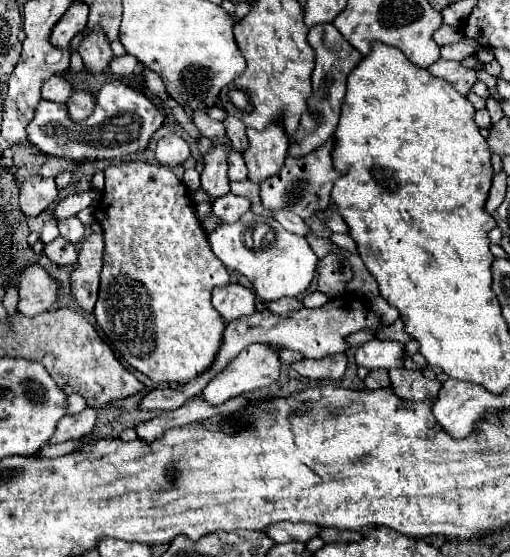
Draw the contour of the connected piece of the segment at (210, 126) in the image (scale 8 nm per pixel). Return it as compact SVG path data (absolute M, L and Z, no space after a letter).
M194 110L194 114L192 114L192 120L194 120L194 124L200 128L202 136L206 136L206 138L212 138L212 140L216 140L216 142L220 142L220 144L226 144L226 142L230 142L230 140L228 140L228 136L226 136L224 124L222 124L222 122L216 122L216 120L212 120L212 118L210 118L206 112L198 112L198 110Z

